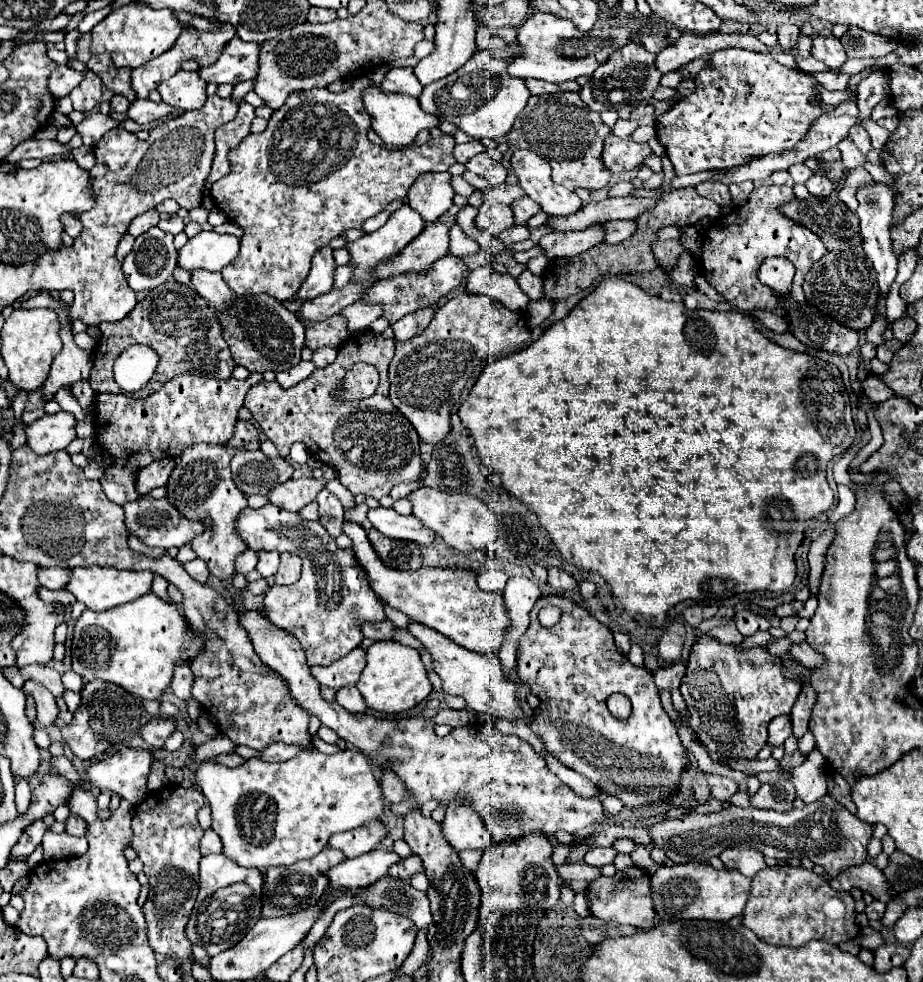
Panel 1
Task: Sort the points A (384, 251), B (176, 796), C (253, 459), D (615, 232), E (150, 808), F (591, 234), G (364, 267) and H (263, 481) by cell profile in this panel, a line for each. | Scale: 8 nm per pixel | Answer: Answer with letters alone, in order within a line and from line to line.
A G
B E
C H
D
F

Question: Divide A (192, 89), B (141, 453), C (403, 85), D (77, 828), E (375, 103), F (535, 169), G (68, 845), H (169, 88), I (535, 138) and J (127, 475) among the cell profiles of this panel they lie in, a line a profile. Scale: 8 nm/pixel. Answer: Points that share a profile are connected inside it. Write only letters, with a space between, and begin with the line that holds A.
A H
B J
C
D
E
F
G
I

